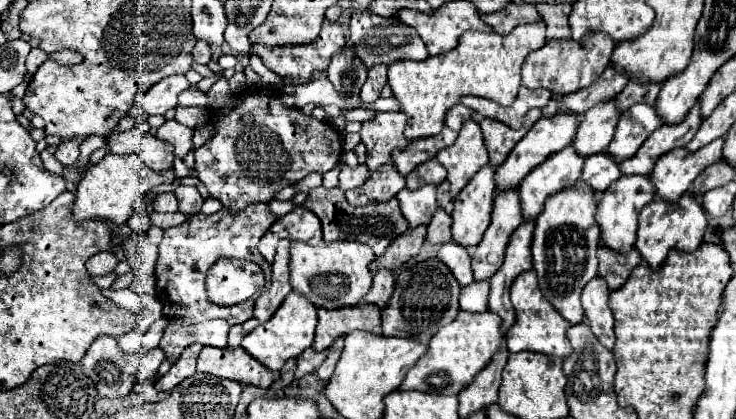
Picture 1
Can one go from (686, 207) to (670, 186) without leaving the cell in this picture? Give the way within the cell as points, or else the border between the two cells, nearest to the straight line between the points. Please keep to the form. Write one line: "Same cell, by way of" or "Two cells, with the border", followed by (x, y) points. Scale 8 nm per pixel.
Two cells, with the border (656, 199), (663, 199), (666, 203), (672, 204), (678, 202), (681, 199), (681, 196), (684, 196), (687, 193)

